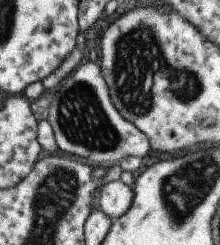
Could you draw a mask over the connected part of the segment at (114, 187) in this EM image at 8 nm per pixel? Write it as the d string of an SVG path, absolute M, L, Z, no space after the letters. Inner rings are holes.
M121 179L105 184L100 190L100 210L112 221L124 216L132 206L133 188L125 184Z

